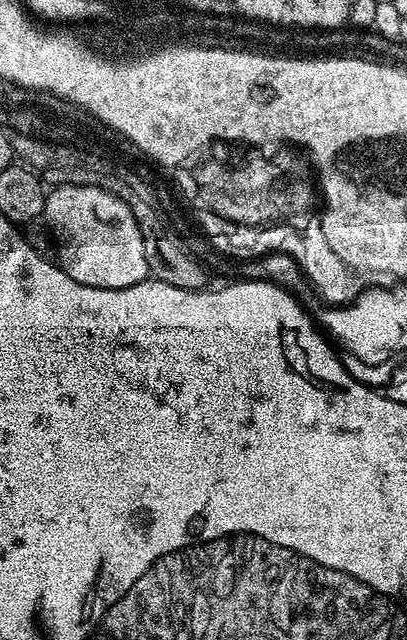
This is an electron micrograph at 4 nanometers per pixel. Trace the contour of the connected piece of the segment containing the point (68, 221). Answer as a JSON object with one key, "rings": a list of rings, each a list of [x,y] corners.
{"rings":[[[65,184],[52,188],[45,197],[44,222],[49,222],[53,235],[57,238],[56,262],[79,285],[91,285],[103,289],[123,289],[150,278],[147,253],[143,249],[143,237],[131,209],[119,197],[98,187]]]}

